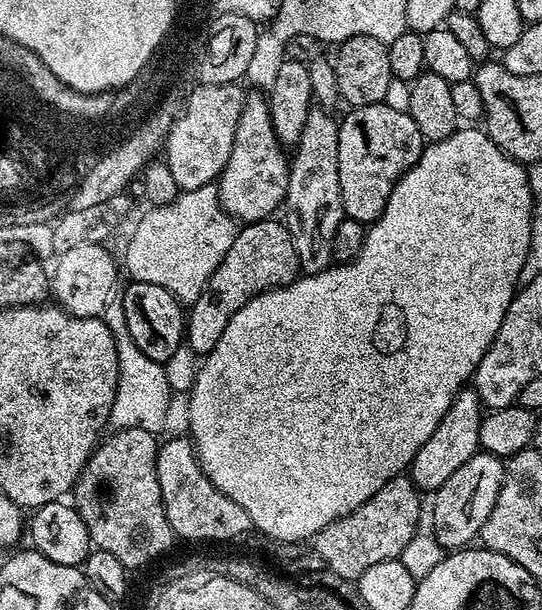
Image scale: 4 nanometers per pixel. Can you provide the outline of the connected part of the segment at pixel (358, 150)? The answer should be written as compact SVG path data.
M384 103L358 105L348 112L337 126L339 191L343 195L346 217L372 223L383 211L397 180L417 162L427 142L408 112L394 111Z

